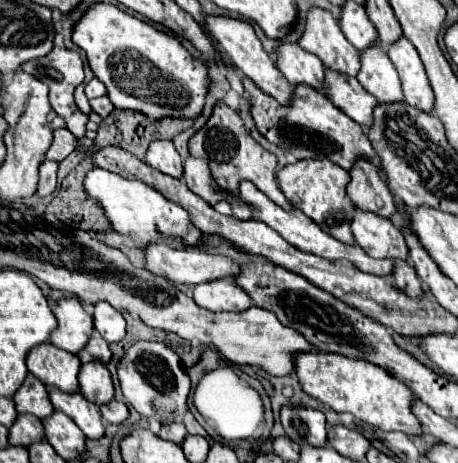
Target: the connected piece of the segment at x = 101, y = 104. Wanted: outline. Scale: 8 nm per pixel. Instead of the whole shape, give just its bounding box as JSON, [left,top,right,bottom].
[90,96,114,118]

